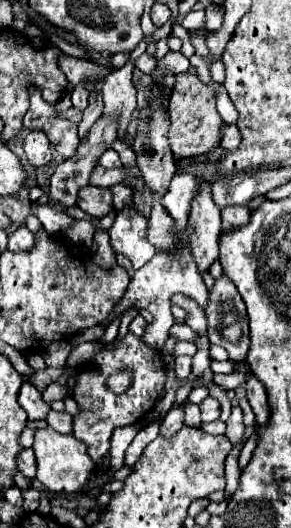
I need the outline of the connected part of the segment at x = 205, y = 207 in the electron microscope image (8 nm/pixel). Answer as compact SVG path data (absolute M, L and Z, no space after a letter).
M202 181L200 193L192 201L188 227L192 229L190 245L200 275L208 273L210 265L218 259L218 237L220 237L220 209L210 195L210 183Z

